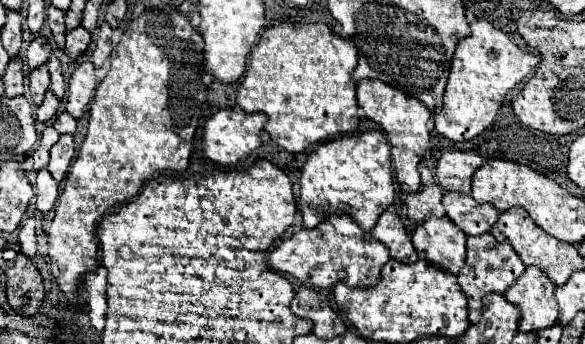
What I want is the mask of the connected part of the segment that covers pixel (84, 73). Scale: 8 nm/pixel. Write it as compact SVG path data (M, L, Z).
M90 61L80 63L76 71L70 77L68 83L68 97L66 97L66 111L80 119L84 113L84 107L90 103L96 89L96 77L94 77L94 65Z

